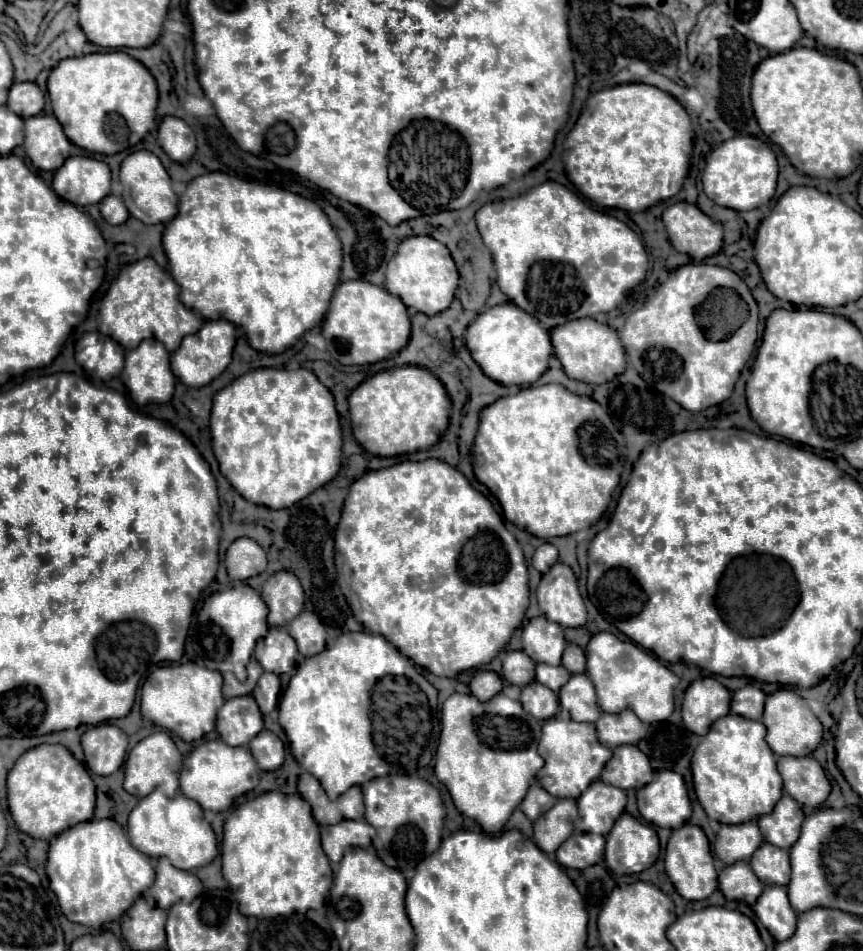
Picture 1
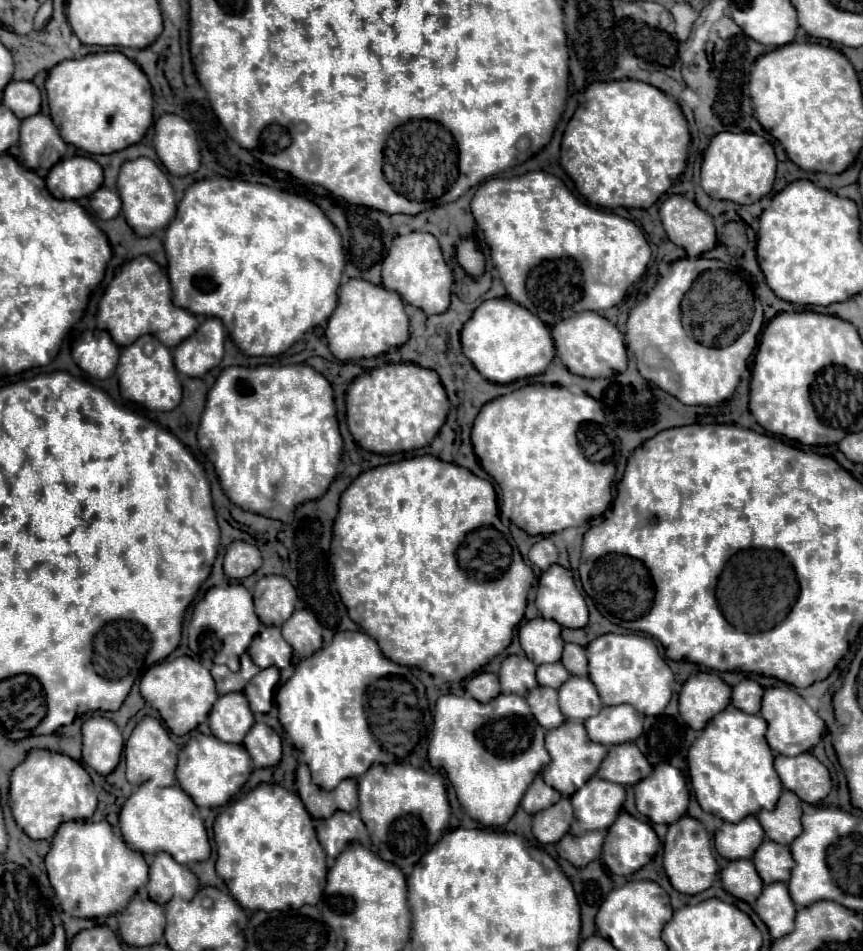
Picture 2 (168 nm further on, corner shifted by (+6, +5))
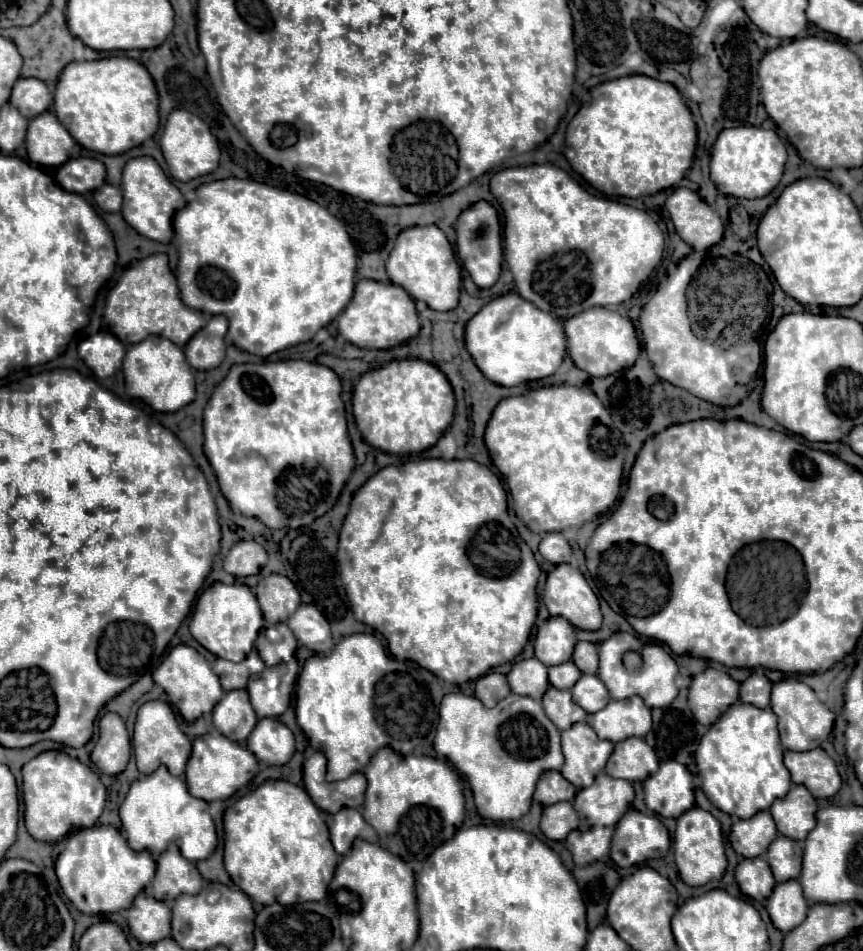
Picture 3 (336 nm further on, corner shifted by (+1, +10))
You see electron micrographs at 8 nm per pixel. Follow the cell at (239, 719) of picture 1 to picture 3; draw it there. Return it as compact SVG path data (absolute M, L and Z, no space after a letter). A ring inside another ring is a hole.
M230 690L224 698L214 706L212 716L214 726L234 742L244 744L254 724L258 722L246 690Z

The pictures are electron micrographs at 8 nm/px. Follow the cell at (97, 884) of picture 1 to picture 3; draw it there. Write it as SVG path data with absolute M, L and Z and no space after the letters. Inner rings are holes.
M114 826L82 828L68 836L64 852L56 860L56 876L62 892L82 914L112 914L130 908L136 894L154 878L156 864L150 852L134 852Z

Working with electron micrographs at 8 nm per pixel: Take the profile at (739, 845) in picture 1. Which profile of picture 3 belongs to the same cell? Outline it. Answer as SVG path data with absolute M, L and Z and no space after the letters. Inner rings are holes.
M764 810L748 820L738 820L730 832L730 844L744 858L758 858L764 856L776 836L778 830L774 818Z

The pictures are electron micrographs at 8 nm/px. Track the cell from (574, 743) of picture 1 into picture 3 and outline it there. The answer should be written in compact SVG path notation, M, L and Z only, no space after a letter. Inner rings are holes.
M578 722L562 732L562 754L566 762L560 772L576 788L586 788L604 770L613 750L612 742L600 740L586 722Z

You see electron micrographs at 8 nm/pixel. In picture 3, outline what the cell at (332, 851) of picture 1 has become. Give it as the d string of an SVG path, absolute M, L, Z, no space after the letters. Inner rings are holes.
M342 808L338 814L328 814L326 822L330 830L330 840L338 854L350 852L352 842L356 838L364 838L372 842L378 840L378 834L374 832L374 828L364 822L362 814L356 808Z

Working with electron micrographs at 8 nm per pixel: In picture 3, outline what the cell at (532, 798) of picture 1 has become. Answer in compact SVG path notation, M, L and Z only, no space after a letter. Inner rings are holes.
M546 772L546 776L542 776L534 792L534 800L540 802L542 806L556 804L562 800L572 800L574 796L576 788L560 772Z

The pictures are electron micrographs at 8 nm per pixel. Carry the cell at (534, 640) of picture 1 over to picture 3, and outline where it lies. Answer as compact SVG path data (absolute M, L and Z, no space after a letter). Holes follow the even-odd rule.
M550 618L546 620L534 638L536 658L546 664L562 664L572 658L576 646L576 628L566 618Z

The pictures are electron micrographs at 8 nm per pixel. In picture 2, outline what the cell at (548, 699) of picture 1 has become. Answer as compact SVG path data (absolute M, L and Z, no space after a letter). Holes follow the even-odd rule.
M535 687L533 691L527 693L527 703L531 707L533 717L537 719L537 723L545 729L555 729L559 727L565 717L557 705L557 691L551 687Z

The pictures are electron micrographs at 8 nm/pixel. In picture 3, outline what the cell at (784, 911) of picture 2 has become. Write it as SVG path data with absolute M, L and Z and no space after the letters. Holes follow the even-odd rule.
M788 880L786 884L776 884L766 908L774 926L780 932L790 932L798 924L802 924L802 920L806 920L808 902L802 894L800 882Z

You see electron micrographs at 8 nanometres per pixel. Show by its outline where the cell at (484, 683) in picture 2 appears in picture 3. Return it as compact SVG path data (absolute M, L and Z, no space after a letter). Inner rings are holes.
M490 672L490 674L476 680L476 698L486 708L494 708L508 694L510 694L510 686L508 686L508 680L504 674Z

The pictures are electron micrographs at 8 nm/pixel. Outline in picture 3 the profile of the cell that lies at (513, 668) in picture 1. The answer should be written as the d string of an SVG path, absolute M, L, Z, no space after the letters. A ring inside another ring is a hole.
M536 658L520 660L512 666L508 674L508 684L514 694L524 694L534 700L542 700L544 692L550 688L548 668Z

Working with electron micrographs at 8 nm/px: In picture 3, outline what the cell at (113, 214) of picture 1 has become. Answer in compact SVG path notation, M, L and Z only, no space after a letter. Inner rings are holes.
M104 184L102 188L98 188L94 192L94 202L104 212L120 212L120 206L122 206L122 188L120 186L112 186L112 184Z

